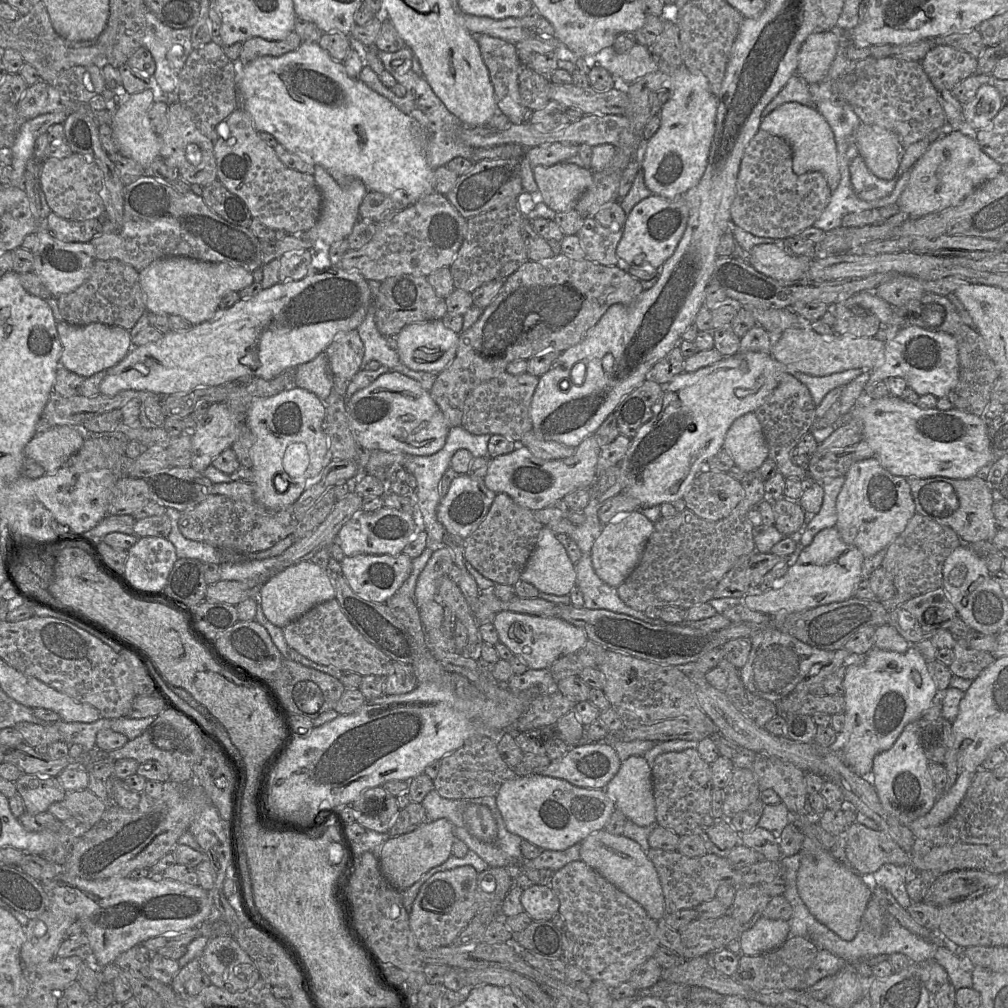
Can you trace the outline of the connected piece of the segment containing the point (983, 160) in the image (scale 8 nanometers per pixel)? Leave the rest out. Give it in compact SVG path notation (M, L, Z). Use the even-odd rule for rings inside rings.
M952 131L933 142L910 170L908 186L897 202L916 219L961 204L979 185L996 177L1002 169L980 148L968 131Z

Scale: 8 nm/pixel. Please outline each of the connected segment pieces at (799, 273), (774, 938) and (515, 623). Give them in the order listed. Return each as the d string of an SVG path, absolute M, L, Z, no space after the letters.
M759 244L749 253L751 264L758 272L783 282L805 278L812 261L809 257L794 255L784 244Z
M762 916L750 929L739 936L741 954L752 956L780 947L790 936L787 921Z
M511 611L498 612L492 621L499 642L507 646L528 669L549 668L561 656L580 649L588 640L585 631L559 617L540 617Z

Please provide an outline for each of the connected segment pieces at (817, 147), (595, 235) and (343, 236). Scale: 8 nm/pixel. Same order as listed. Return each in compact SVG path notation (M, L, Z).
M797 102L782 104L762 118L760 129L789 142L793 151L792 168L795 174L820 171L825 176L829 188L832 191L837 188L841 175L835 137L829 124L815 107L808 107Z
M584 218L577 233L587 259L604 266L615 266L618 262L617 245L623 230L603 226L594 218Z
M315 165L314 168L312 175L322 193L322 211L316 225L307 232L313 241L320 239L331 246L347 240L354 225L360 220L359 207L369 190L360 179L352 179L346 185L340 185L324 167Z

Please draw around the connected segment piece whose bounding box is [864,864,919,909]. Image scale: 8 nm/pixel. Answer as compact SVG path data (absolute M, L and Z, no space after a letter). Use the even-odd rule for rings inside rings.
M885 864L872 874L864 876L864 882L873 890L874 886L885 889L897 903L907 909L911 899L906 891L906 884L912 878L919 876L910 866Z

